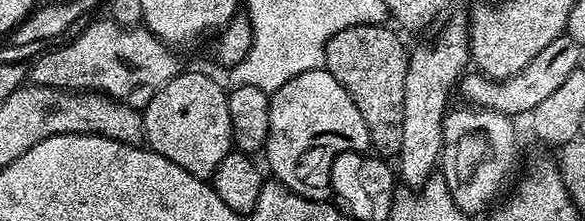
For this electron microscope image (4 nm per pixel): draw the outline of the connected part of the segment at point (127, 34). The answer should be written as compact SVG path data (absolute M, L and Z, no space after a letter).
M104 17L91 23L72 43L47 51L35 64L30 64L29 79L37 87L58 87L106 95L127 107L142 109L153 101L161 87L179 74L181 64L172 48L146 27L121 27Z

